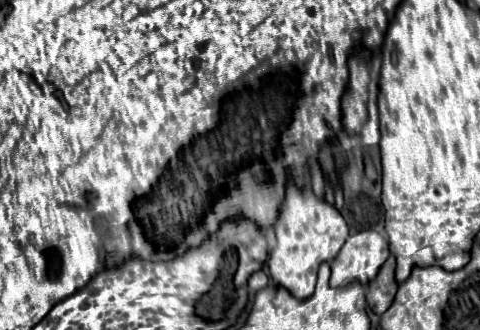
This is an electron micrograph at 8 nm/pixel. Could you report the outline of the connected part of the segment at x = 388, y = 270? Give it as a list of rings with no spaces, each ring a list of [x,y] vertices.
[[[389,257],[385,265],[379,269],[377,277],[369,283],[367,291],[367,305],[377,313],[385,313],[393,303],[399,283],[395,281],[395,257]]]

